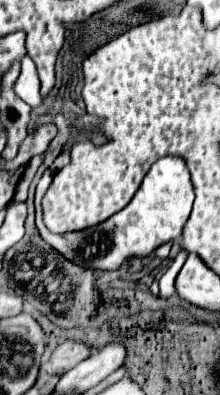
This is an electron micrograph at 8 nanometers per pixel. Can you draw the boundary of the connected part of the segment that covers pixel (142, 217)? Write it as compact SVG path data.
M167 156L159 158L147 172L147 176L141 182L141 188L133 196L133 200L117 212L113 218L97 224L95 228L87 228L81 232L69 232L69 234L53 234L45 228L41 201L53 180L53 172L47 170L40 178L35 190L35 224L39 228L39 234L45 242L49 242L55 250L59 250L65 258L71 262L85 266L85 268L101 268L101 270L117 270L125 260L129 258L145 258L153 254L157 246L163 242L175 240L181 236L183 226L191 214L191 206L195 200L191 176L187 170L187 164L181 156Z

